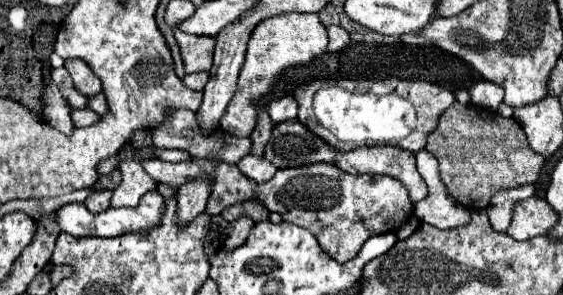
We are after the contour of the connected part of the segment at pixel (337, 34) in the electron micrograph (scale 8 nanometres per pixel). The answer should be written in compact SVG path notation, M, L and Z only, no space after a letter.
M327 25L327 35L329 35L327 53L335 53L349 43L349 33L339 25Z

